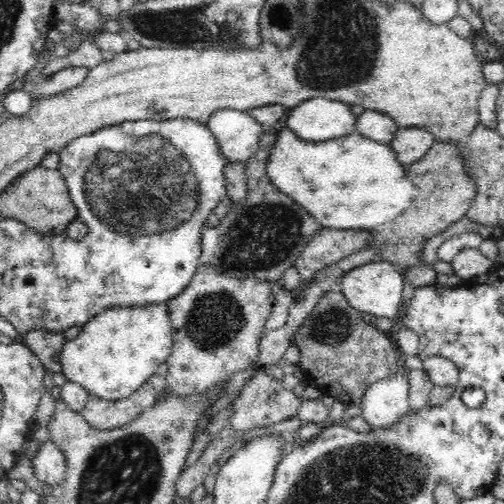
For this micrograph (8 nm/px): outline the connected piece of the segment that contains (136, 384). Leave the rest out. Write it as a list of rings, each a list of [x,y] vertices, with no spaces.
[[[150,303],[137,307],[111,306],[89,318],[88,322],[83,324],[79,335],[65,342],[59,354],[61,372],[67,381],[80,384],[90,395],[108,401],[124,400],[135,394],[140,386],[156,374],[157,368],[167,362],[173,347],[173,336],[167,305],[164,303]]]

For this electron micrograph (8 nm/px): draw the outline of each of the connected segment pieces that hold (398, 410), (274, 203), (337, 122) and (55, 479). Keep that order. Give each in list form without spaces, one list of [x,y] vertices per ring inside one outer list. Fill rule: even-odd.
[[[396,374],[369,386],[364,394],[359,415],[372,431],[396,425],[410,414],[410,383],[407,374]]]
[[[263,132],[259,147],[246,164],[246,187],[248,194],[240,204],[231,208],[216,226],[206,226],[202,230],[199,263],[212,265],[220,274],[236,278],[254,277],[267,281],[278,281],[285,270],[295,266],[298,256],[312,236],[323,228],[300,204],[292,202],[270,181],[267,165],[278,133]]]
[[[315,98],[291,107],[288,127],[300,140],[325,141],[355,131],[357,117],[348,104],[328,98]]]
[[[52,441],[41,443],[39,450],[32,460],[36,478],[56,489],[66,480],[66,459],[63,451]]]

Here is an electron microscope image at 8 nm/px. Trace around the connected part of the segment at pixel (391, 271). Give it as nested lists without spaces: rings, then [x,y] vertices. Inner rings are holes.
[[[374,261],[353,268],[341,277],[342,292],[345,294],[349,305],[361,313],[367,312],[375,317],[389,318],[397,322],[399,310],[404,303],[402,299],[402,286],[405,282],[404,275],[396,271],[393,263],[388,261]]]

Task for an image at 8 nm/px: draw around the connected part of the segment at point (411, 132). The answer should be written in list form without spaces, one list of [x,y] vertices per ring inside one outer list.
[[[408,127],[399,128],[390,145],[407,170],[413,163],[421,160],[434,141],[434,135],[424,127]]]

